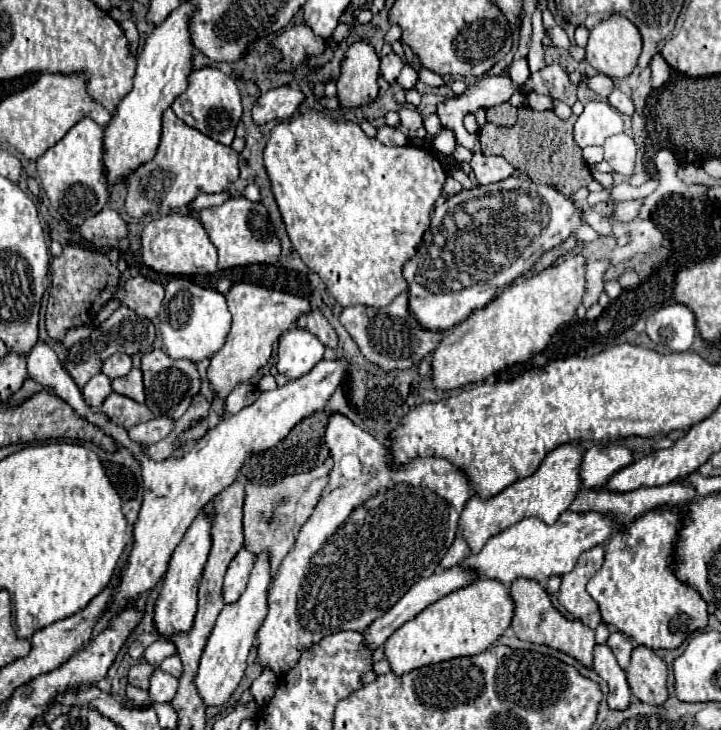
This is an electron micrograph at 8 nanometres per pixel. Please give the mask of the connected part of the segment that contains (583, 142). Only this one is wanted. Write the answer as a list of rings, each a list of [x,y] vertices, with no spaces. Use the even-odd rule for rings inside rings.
[[[588,101],[574,123],[574,141],[580,147],[604,145],[604,141],[616,133],[622,133],[622,119],[618,111],[604,101]]]

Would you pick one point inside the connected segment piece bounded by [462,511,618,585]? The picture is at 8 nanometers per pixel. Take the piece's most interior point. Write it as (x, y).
(530, 548)

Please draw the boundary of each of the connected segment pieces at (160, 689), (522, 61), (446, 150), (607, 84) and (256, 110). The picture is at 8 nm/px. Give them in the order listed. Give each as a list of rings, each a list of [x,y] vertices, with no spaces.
[[[156,667],[152,679],[150,679],[150,699],[154,703],[164,703],[164,701],[172,701],[176,695],[176,687],[178,687],[178,679],[160,671]]]
[[[526,57],[514,59],[514,63],[510,65],[510,75],[512,75],[512,79],[516,79],[516,83],[520,83],[520,87],[524,87],[522,93],[528,93],[526,81],[528,81],[530,69],[528,69],[528,59],[526,59]]]
[[[442,129],[442,133],[434,137],[434,147],[436,147],[436,151],[440,151],[444,155],[450,155],[454,151],[454,147],[456,147],[454,133],[448,131],[448,129]]]
[[[592,75],[592,77],[584,77],[582,81],[586,83],[588,89],[592,89],[594,93],[598,93],[602,97],[608,97],[608,93],[614,89],[612,79],[606,77],[606,75]]]
[[[278,87],[266,91],[252,107],[252,121],[254,125],[264,125],[272,119],[290,119],[298,111],[298,105],[302,101],[302,91],[292,87]]]

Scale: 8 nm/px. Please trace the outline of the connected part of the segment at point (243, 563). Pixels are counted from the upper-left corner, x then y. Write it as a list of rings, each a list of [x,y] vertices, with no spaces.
[[[246,545],[236,553],[236,557],[230,561],[228,571],[224,575],[222,587],[222,595],[224,603],[234,603],[246,589],[246,581],[248,575],[252,571],[252,563],[254,563],[256,555],[252,551],[246,549]]]

